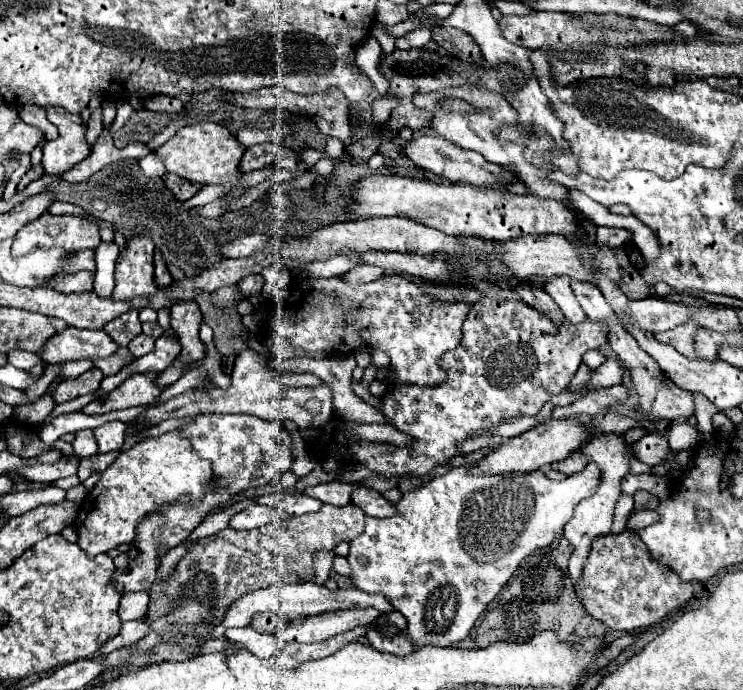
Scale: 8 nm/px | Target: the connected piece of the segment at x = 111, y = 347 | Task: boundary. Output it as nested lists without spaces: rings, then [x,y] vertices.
[[[68,325],[64,331],[56,331],[52,339],[48,339],[38,353],[44,363],[60,363],[60,361],[70,361],[70,359],[106,359],[112,357],[118,351],[118,345],[104,333],[104,331],[88,331],[88,329],[76,329]]]

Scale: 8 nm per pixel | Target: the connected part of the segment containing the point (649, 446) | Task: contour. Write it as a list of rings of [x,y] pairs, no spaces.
[[[648,433],[632,445],[632,453],[646,465],[658,465],[668,453],[668,441],[656,433]]]

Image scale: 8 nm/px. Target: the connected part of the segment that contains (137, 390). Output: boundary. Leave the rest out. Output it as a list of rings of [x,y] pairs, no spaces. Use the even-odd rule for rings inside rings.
[[[140,373],[140,375],[132,375],[130,379],[126,379],[124,383],[120,383],[110,397],[104,400],[94,400],[84,409],[82,413],[86,415],[101,415],[116,409],[128,409],[128,407],[136,407],[136,405],[148,405],[152,403],[158,395],[160,395],[160,387],[154,383],[156,373]]]

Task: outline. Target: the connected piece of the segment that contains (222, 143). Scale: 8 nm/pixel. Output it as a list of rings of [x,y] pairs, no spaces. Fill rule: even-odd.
[[[200,121],[200,123],[182,127],[168,143],[158,147],[154,151],[154,155],[166,165],[168,173],[174,173],[190,183],[238,185],[240,179],[244,177],[244,173],[238,169],[244,151],[246,151],[246,147],[224,125]]]

